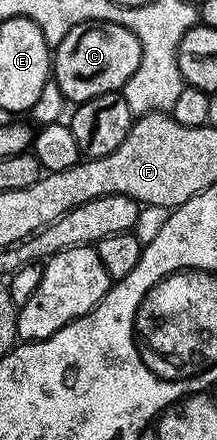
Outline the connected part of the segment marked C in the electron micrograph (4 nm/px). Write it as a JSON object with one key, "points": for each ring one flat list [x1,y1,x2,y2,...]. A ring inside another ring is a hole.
{"points":[[107,22,88,23,71,29,54,48,51,73,64,98,78,105,97,96,122,90,125,82,140,66,140,59,141,45,128,28]]}

